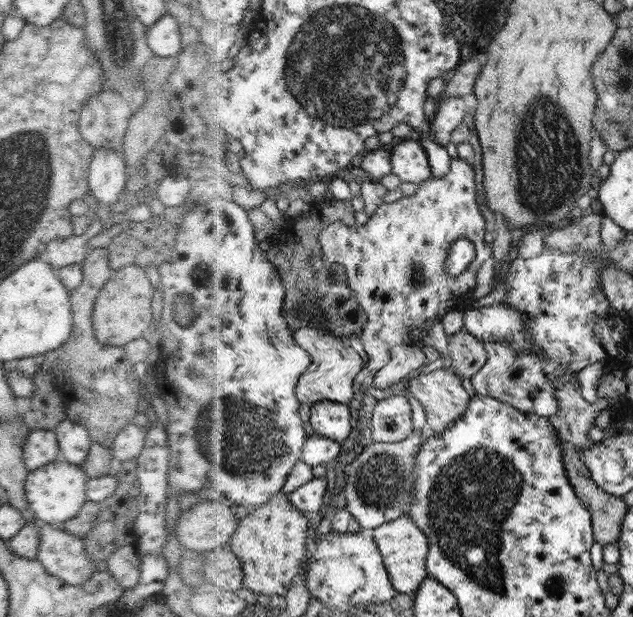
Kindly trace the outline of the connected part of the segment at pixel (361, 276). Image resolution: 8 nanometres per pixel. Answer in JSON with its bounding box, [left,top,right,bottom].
[319,158,493,380]

